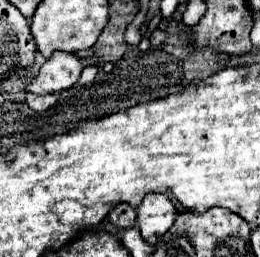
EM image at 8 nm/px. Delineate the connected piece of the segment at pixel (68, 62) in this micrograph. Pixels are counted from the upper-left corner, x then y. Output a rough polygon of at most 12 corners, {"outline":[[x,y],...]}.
{"outline":[[54,52],[26,92],[50,94],[72,88],[82,58]]}

